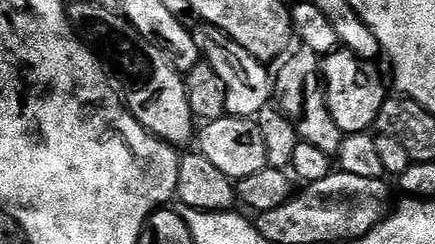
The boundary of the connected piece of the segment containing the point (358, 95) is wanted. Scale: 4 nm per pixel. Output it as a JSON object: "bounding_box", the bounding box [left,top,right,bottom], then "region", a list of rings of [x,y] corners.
{"bounding_box":[322,47,386,134],"region":[[[341,47],[327,54],[322,61],[324,95],[328,99],[328,110],[344,134],[366,133],[375,126],[378,111],[386,96],[384,77],[373,62],[363,61],[351,48]]]}

